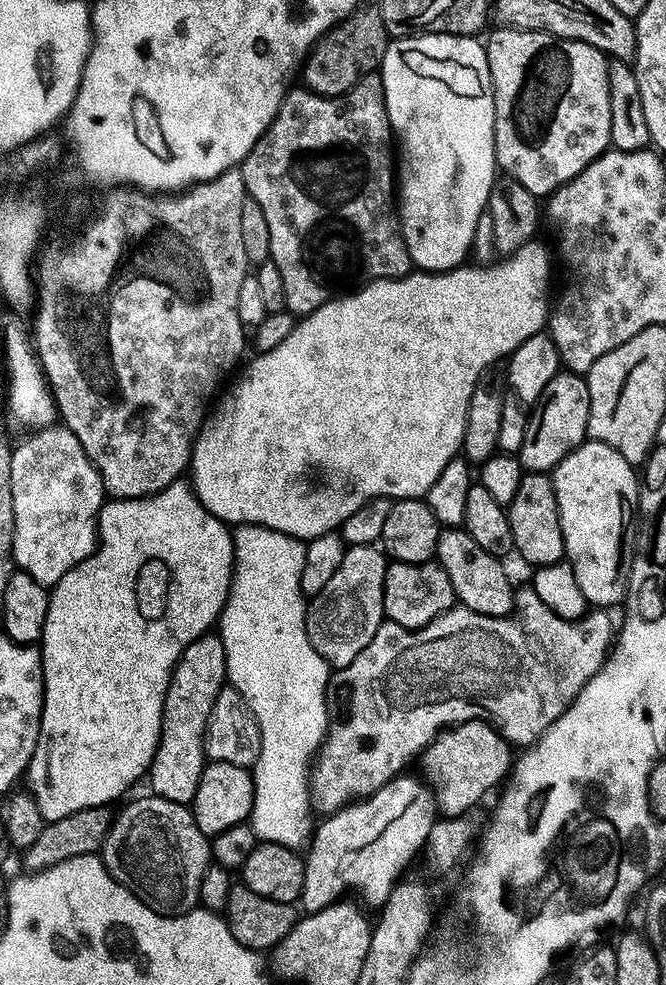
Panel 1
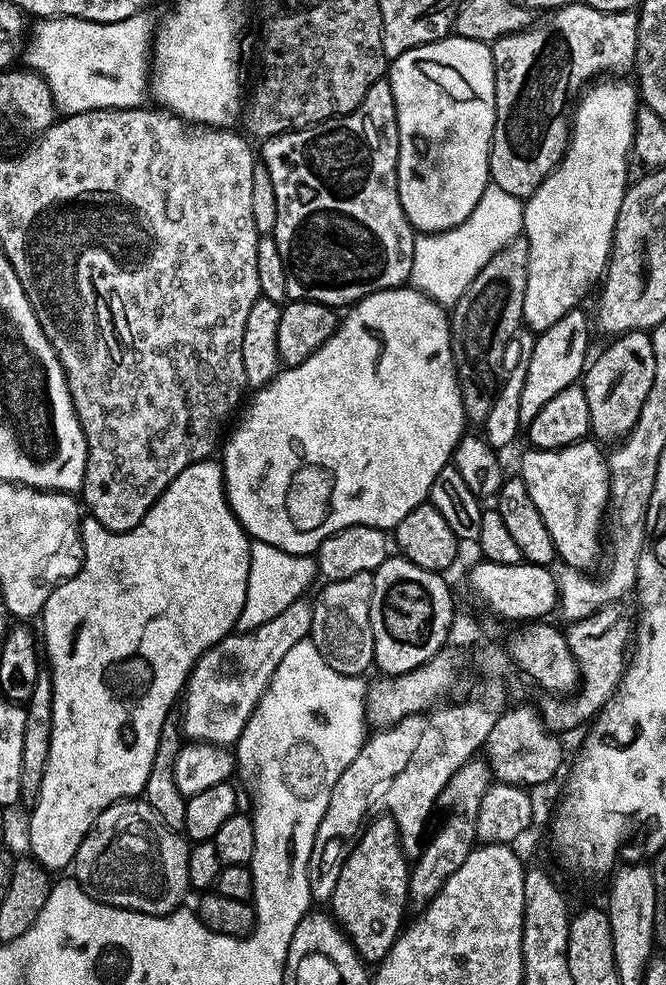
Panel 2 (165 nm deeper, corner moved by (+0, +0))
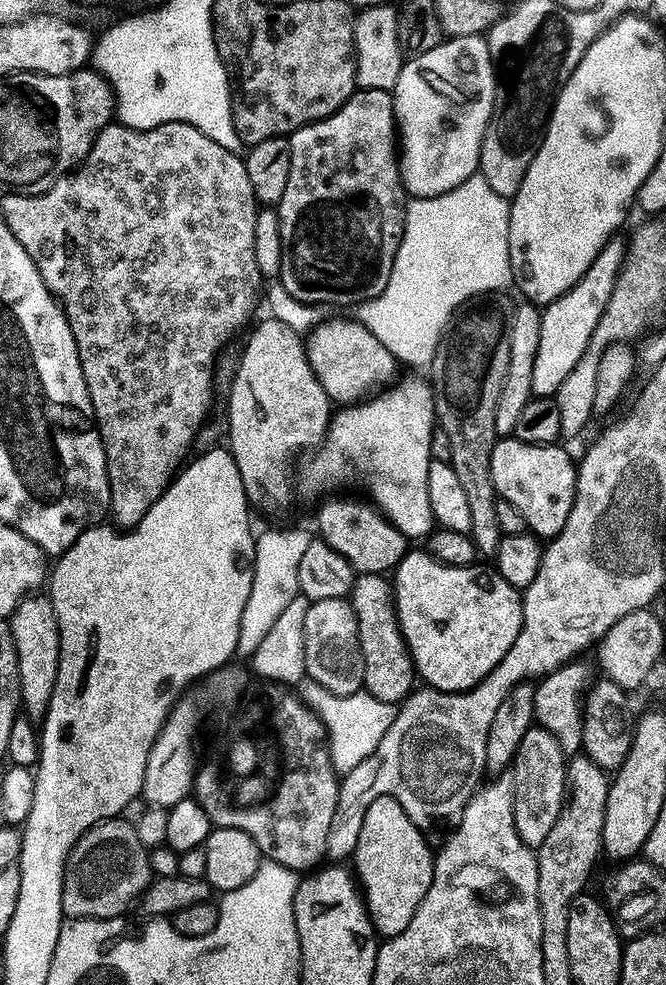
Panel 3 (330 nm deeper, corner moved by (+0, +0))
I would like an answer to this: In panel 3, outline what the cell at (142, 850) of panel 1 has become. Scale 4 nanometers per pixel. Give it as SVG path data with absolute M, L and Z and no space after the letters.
M124 818L95 824L73 846L64 864L62 910L68 918L110 920L123 917L128 907L140 900L154 877L149 849L139 841L135 827Z

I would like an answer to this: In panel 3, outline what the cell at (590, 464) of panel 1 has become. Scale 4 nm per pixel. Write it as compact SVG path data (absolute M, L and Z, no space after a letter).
M500 438L490 458L497 497L510 502L522 514L525 525L540 538L560 533L576 500L577 465L568 457L566 449L558 447L555 443L527 444L515 438Z

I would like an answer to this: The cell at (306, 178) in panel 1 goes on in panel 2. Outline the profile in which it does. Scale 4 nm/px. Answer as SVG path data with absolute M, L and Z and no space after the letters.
M381 78L378 82L374 82L374 86L370 86L370 90L366 90L366 98L362 98L362 102L350 114L324 120L321 124L312 125L311 128L299 128L297 132L283 132L263 141L259 147L258 156L262 161L263 171L264 168L268 171L266 180L267 183L271 184L272 193L276 199L274 239L278 246L278 254L282 254L282 262L286 266L288 278L291 281L288 289L288 300L309 300L324 304L333 310L341 310L340 308L347 309L349 306L356 305L359 300L366 298L369 292L399 288L411 281L417 233L402 210L402 202L398 194L396 163L400 157L400 135L398 134L398 118L394 106L394 90L389 80Z

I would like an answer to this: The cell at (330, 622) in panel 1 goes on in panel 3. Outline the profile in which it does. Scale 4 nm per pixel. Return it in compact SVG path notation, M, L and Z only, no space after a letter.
M347 599L313 600L306 612L305 670L311 683L321 684L339 696L349 696L364 686L364 659L358 634L358 622Z

